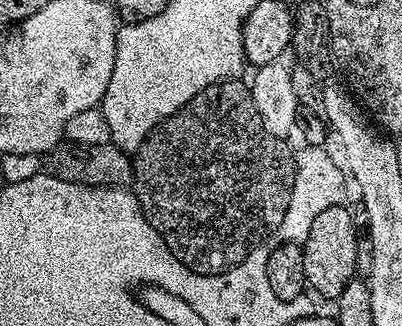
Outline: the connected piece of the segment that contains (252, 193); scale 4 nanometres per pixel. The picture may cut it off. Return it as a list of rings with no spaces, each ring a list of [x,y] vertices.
[[[242,79],[218,80],[215,84],[205,86],[188,104],[181,106],[169,118],[162,120],[152,132],[143,140],[143,144],[135,149],[131,162],[131,174],[133,177],[133,191],[139,200],[139,208],[145,214],[145,218],[161,234],[165,246],[178,258],[189,270],[193,270],[202,276],[217,276],[240,264],[250,253],[252,248],[262,245],[267,235],[278,233],[281,226],[281,218],[285,218],[285,210],[289,210],[289,194],[293,190],[295,181],[295,156],[293,148],[287,145],[288,141],[281,136],[269,134],[265,130],[265,122],[261,122],[261,114],[257,114],[257,106],[253,102],[253,94],[250,87]]]

